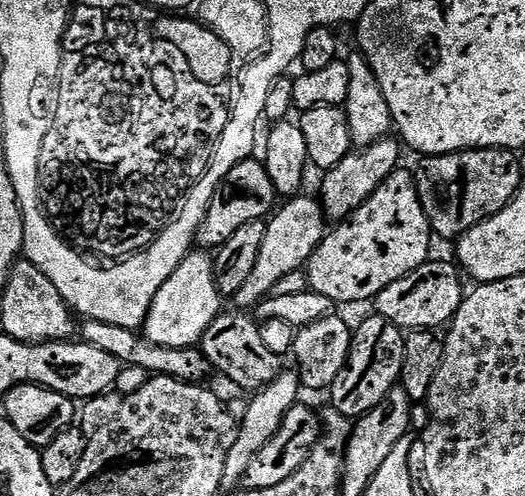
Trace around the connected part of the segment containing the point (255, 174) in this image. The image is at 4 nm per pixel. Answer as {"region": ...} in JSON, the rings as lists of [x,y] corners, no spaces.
{"region":[[[253,157],[236,164],[236,168],[232,168],[232,172],[224,176],[208,204],[196,235],[197,245],[206,252],[217,251],[224,244],[228,244],[230,237],[239,228],[244,228],[244,224],[269,219],[276,206],[274,198],[276,199],[276,191],[266,171],[265,161]]]}

